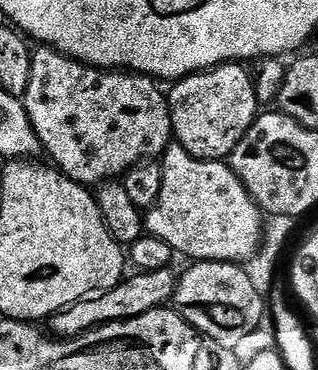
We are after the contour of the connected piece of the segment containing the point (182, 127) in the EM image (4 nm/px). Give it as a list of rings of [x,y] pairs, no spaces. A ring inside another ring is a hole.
[[[224,62],[211,70],[188,74],[171,83],[172,91],[169,89],[166,97],[175,145],[190,152],[190,156],[206,162],[224,160],[231,156],[238,140],[246,136],[258,117],[252,74],[244,71],[244,68],[238,62]]]

